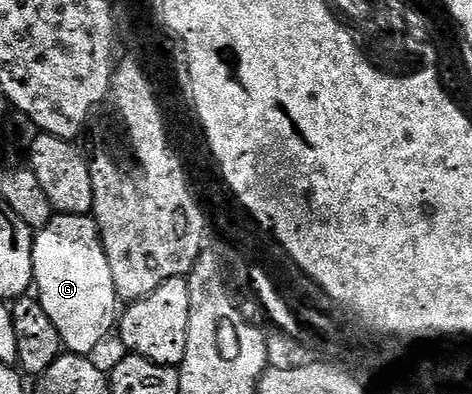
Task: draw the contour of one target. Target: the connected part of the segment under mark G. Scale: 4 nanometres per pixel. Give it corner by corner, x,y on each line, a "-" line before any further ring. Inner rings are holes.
62,213
53,215
51,220
35,233
33,272
37,297
44,308
44,312
48,314
48,318
58,329
63,347
71,355
93,354
97,344
102,339
109,337
115,329
120,310
112,268
103,248
98,224
95,223
93,217
91,215
64,215

